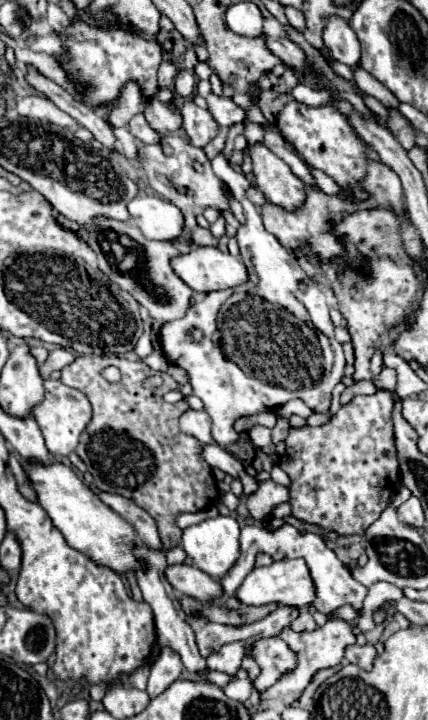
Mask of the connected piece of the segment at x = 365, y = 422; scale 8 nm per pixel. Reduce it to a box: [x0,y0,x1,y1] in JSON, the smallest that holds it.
[278,388,400,534]

